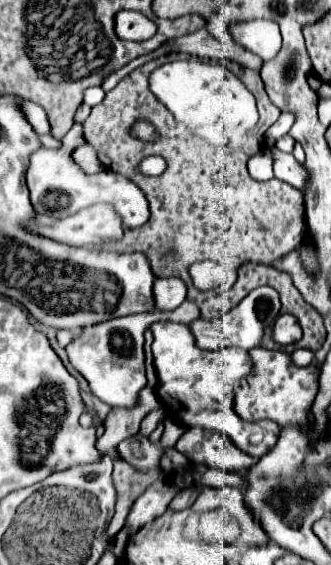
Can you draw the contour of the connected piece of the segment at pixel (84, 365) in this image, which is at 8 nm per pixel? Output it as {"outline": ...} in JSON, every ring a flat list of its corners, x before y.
{"outline":[[185,300,177,309,161,314,135,314,113,318,103,324,85,328,77,340,67,346,67,354,75,370,89,382,89,390,105,404,113,408,133,408,139,402,139,392,145,388,145,366,143,366,143,332,155,320,190,324,200,317,198,305]]}

